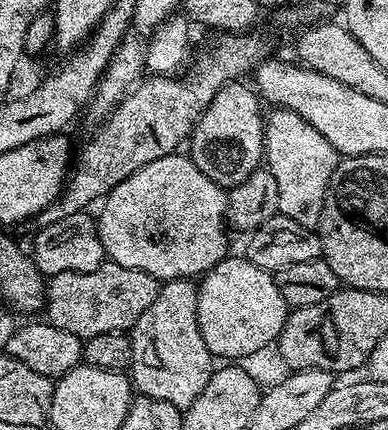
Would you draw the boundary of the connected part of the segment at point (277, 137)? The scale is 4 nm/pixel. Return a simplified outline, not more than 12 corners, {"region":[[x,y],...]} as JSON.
{"region":[[270,111],[263,159],[279,212],[320,228],[339,162],[293,111]]}

